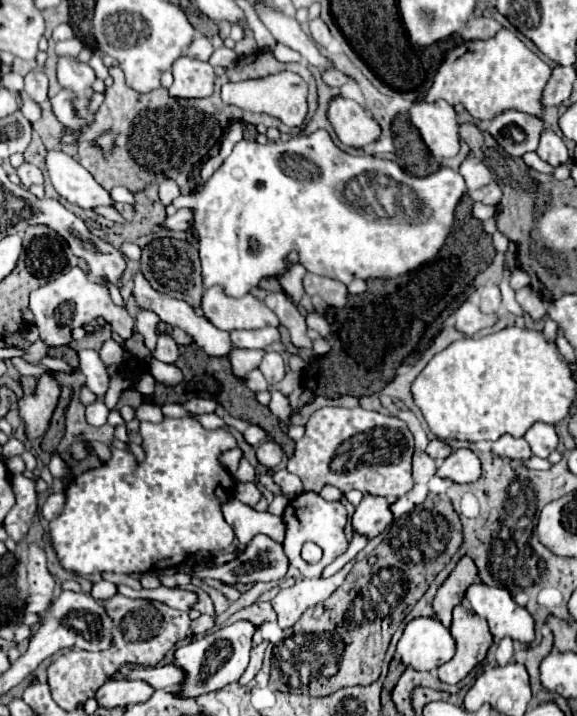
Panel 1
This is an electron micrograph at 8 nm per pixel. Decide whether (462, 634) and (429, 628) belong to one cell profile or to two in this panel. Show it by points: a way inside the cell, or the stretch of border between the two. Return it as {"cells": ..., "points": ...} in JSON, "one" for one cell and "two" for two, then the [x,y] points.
{"cells":"two","points":[[435,672],[441,664],[449,662],[456,652],[455,640],[453,640],[449,629]]}

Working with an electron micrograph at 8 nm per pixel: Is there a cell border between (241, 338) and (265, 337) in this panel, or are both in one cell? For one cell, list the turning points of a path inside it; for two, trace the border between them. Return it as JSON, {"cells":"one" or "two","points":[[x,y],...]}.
{"cells":"one","points":[[253,342]]}

